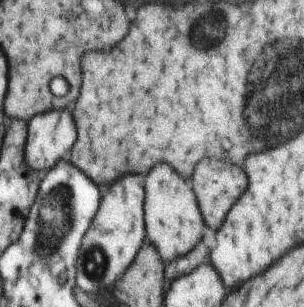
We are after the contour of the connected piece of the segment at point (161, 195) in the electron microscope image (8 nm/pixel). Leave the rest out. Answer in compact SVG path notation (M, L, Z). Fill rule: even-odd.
M158 166L158 170L146 174L145 228L149 244L164 265L184 257L198 246L204 224L200 220L197 198L170 166Z

